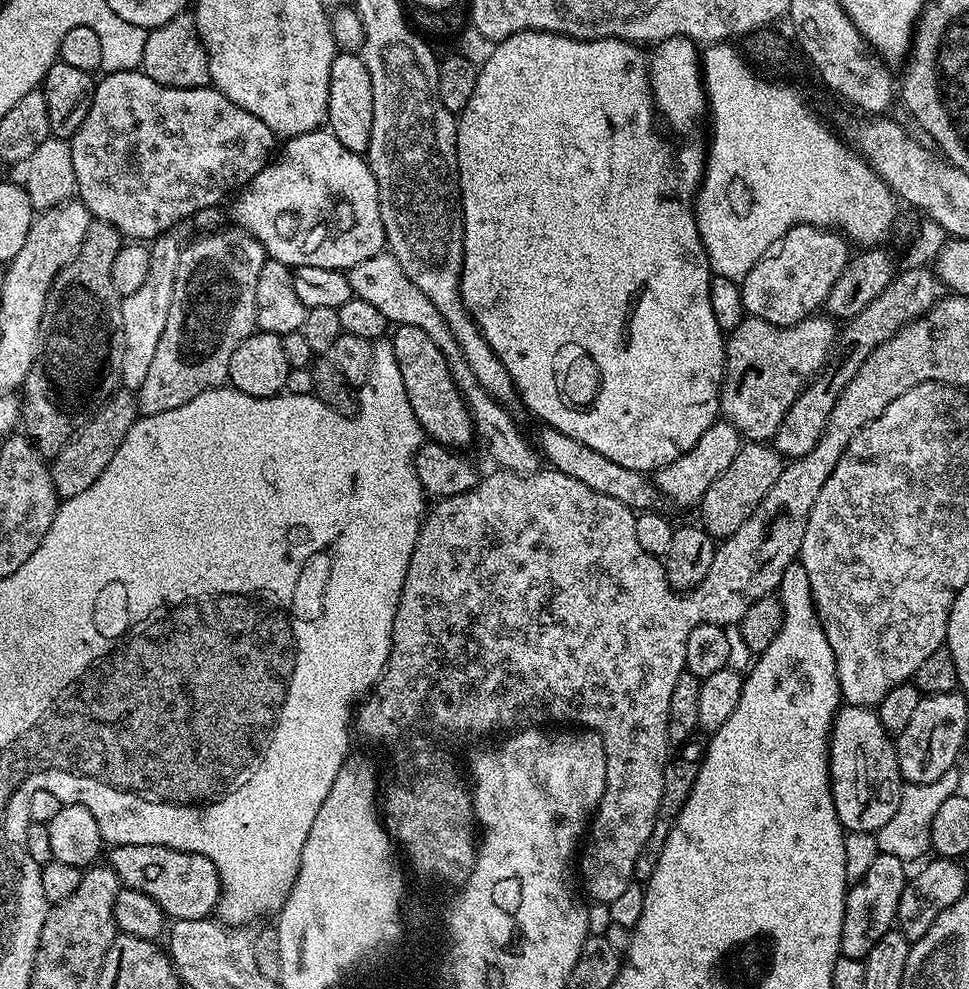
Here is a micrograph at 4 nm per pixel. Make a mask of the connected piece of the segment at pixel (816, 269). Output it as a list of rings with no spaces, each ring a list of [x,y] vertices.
[[[799,224],[764,251],[764,257],[739,281],[744,311],[785,328],[807,320],[825,303],[850,259],[849,241],[839,231]]]

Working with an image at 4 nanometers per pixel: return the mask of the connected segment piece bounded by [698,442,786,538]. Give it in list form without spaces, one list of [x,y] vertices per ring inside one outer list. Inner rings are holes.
[[[741,443],[734,462],[730,462],[730,466],[726,466],[726,470],[712,483],[710,490],[706,490],[706,494],[700,500],[698,511],[700,511],[701,518],[704,519],[702,521],[704,531],[713,538],[723,538],[734,534],[734,530],[738,530],[738,526],[742,526],[742,522],[746,522],[746,518],[750,518],[750,514],[754,514],[754,510],[758,510],[758,506],[762,502],[762,498],[766,498],[770,486],[774,486],[774,482],[778,482],[785,463],[785,457],[767,443]]]

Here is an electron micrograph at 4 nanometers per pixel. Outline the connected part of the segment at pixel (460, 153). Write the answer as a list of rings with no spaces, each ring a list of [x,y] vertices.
[[[519,32],[510,38],[499,41],[496,48],[484,60],[484,65],[479,65],[476,73],[476,85],[474,94],[470,94],[470,102],[466,102],[464,111],[459,113],[456,122],[456,161],[460,171],[460,205],[464,207],[464,265],[460,275],[460,297],[464,300],[466,310],[472,316],[472,321],[480,327],[480,333],[490,342],[494,354],[506,366],[510,378],[516,387],[516,395],[519,403],[525,404],[534,415],[541,421],[541,425],[562,430],[562,434],[570,434],[582,446],[590,446],[590,450],[598,450],[598,454],[610,458],[610,462],[618,462],[618,466],[626,466],[626,470],[638,470],[645,474],[655,474],[660,468],[665,468],[670,462],[682,458],[710,430],[712,424],[717,423],[720,416],[720,384],[724,381],[724,345],[726,343],[725,333],[721,332],[718,322],[714,322],[714,310],[710,310],[710,282],[714,275],[708,267],[708,255],[704,249],[702,238],[698,234],[696,225],[696,209],[694,201],[704,174],[706,163],[706,152],[703,147],[696,144],[684,144],[675,152],[662,137],[656,133],[652,125],[652,100],[651,94],[656,99],[658,107],[664,111],[668,124],[678,131],[684,132],[692,128],[700,119],[705,119],[708,98],[704,90],[704,78],[702,75],[702,56],[697,45],[684,36],[675,36],[669,40],[661,40],[659,44],[651,49],[647,56],[641,45],[633,44],[630,40],[618,40],[614,36],[607,36],[601,40],[575,40],[572,36],[563,36],[557,32]]]

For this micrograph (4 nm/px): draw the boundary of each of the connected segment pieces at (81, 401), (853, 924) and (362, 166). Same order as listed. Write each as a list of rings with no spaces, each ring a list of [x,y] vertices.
[[[101,220],[95,221],[90,226],[90,230],[86,230],[86,238],[78,250],[78,254],[61,270],[59,277],[52,284],[52,291],[48,294],[46,310],[44,311],[42,326],[40,327],[40,352],[36,356],[34,366],[30,366],[30,374],[26,378],[26,382],[22,385],[21,405],[23,435],[31,440],[32,445],[36,447],[40,455],[45,458],[55,458],[56,455],[64,449],[64,443],[67,442],[106,401],[111,400],[112,393],[121,387],[120,371],[122,370],[122,354],[124,353],[124,327],[122,326],[122,310],[120,309],[122,297],[118,290],[114,290],[114,282],[112,281],[112,271],[116,265],[116,259],[118,258],[121,247],[122,237],[118,229]]]
[[[881,852],[874,858],[870,870],[862,874],[849,887],[848,897],[844,899],[844,917],[842,918],[842,938],[840,939],[841,956],[855,960],[864,960],[874,949],[875,943],[887,932],[893,931],[898,910],[898,898],[908,883],[909,873],[904,873],[905,861],[894,858],[894,854]]]
[[[327,130],[293,136],[284,149],[239,193],[240,201],[232,208],[233,221],[249,232],[264,247],[271,259],[289,268],[322,266],[347,270],[385,251],[386,241],[378,202],[378,186],[361,153],[346,150]]]

